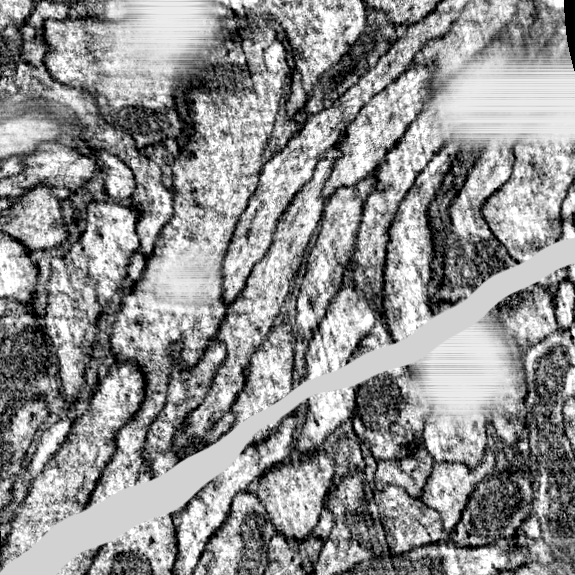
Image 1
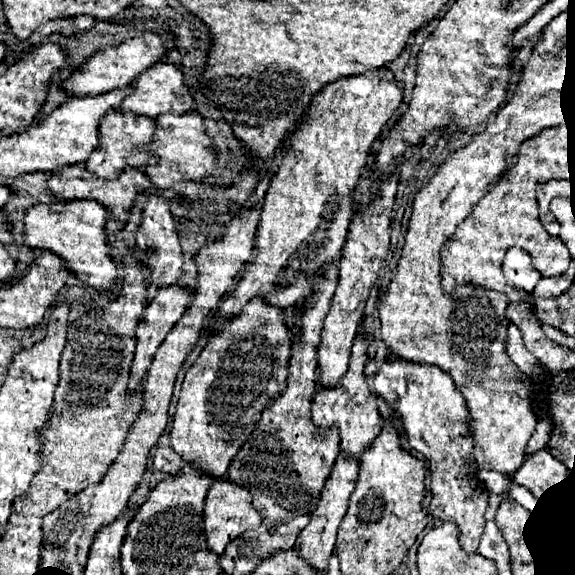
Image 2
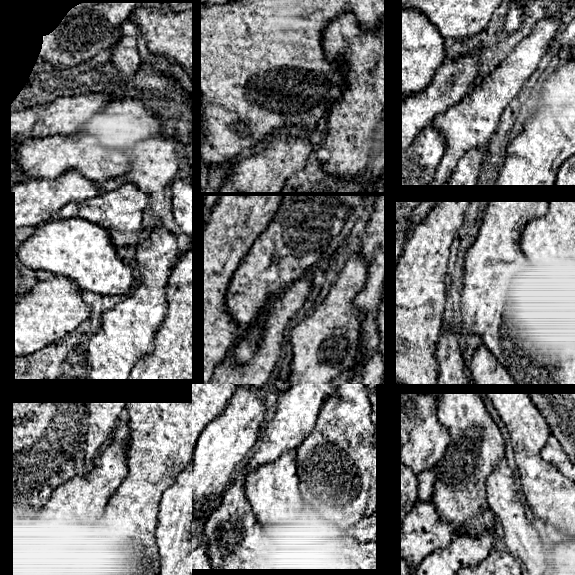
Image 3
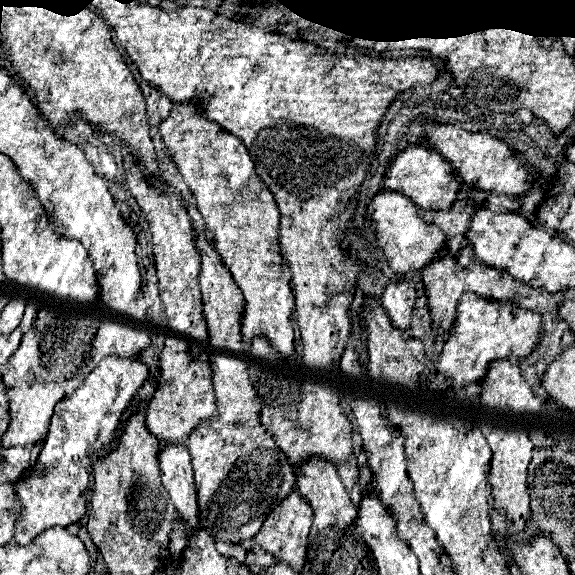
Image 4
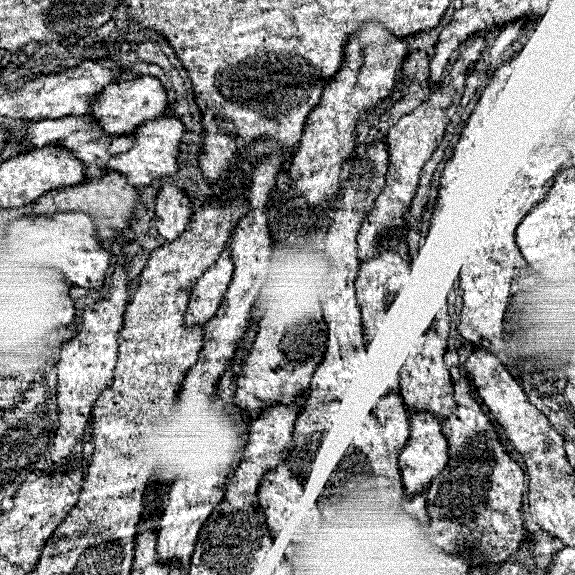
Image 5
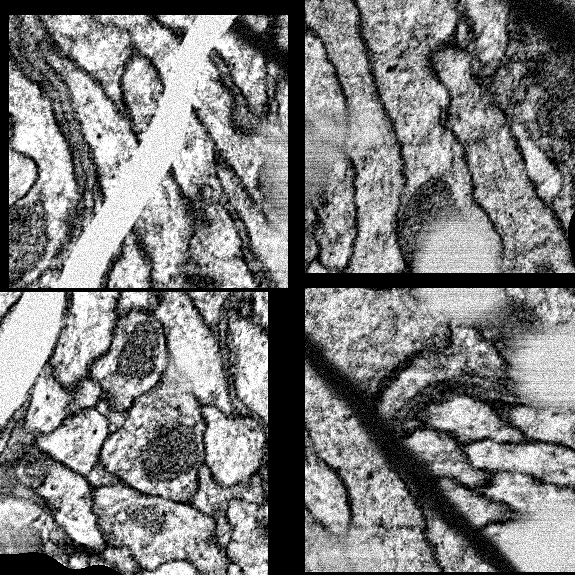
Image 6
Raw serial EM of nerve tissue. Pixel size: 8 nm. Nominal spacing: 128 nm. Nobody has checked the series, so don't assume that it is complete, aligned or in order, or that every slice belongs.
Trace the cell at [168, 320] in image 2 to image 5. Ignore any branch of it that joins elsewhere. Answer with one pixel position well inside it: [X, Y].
[211, 285]

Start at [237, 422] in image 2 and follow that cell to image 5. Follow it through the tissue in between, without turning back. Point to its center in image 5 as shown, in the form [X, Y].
[290, 336]

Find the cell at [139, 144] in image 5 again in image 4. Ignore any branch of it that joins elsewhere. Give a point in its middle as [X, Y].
[410, 245]

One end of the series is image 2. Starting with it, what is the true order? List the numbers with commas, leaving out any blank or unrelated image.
2, 4, 5, 3, 6, 1

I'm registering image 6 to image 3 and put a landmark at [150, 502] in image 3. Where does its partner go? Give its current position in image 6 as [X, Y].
[419, 154]

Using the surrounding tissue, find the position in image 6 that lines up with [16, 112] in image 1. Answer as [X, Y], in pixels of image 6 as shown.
[502, 401]

